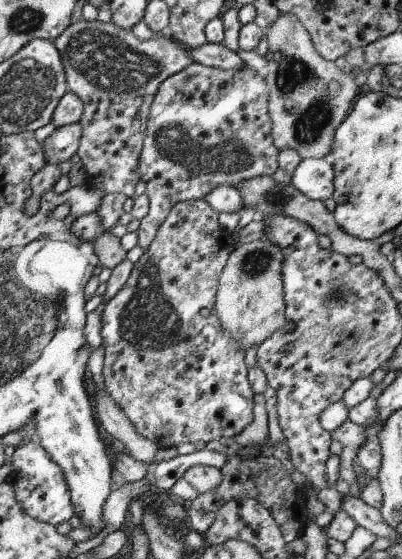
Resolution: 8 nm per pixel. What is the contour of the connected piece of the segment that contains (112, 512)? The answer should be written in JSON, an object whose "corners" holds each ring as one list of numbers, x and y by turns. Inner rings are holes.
{"corners":[[144,477,137,482,125,482,117,490,112,491,112,494,108,496,108,500,106,500,106,504,104,504,104,530,98,534,98,538,102,540,106,534,118,530,126,520,130,500,135,497,141,497,149,489,150,482]]}

